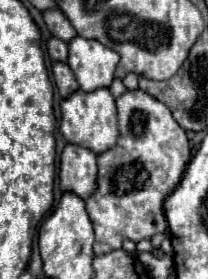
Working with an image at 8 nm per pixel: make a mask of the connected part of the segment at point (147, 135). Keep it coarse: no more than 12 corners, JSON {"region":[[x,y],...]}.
{"region":[[142,90],[86,200],[94,254],[168,230],[186,132]]}

